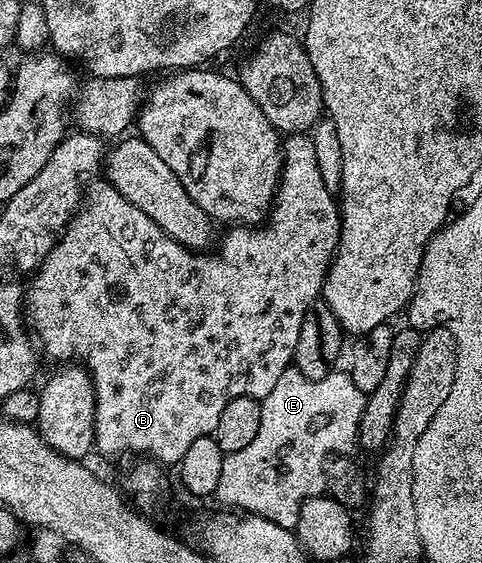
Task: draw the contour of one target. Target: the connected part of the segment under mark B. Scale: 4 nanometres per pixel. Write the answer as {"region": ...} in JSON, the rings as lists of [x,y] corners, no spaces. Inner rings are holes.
{"region":[[[308,133],[291,134],[283,142],[280,185],[276,189],[276,199],[272,202],[266,220],[255,227],[229,229],[232,230],[224,237],[224,253],[188,249],[170,235],[166,235],[162,227],[158,227],[158,223],[154,223],[154,219],[146,215],[146,211],[138,211],[138,207],[127,201],[113,185],[100,179],[97,185],[92,185],[89,189],[87,186],[86,196],[80,208],[76,210],[75,217],[69,221],[67,229],[61,232],[44,262],[31,274],[32,282],[26,285],[22,310],[27,328],[34,334],[43,356],[45,353],[56,361],[79,363],[86,370],[96,396],[94,449],[97,454],[100,452],[108,457],[116,457],[119,453],[140,453],[136,455],[143,455],[161,466],[179,466],[182,455],[186,455],[186,450],[190,448],[190,443],[215,434],[218,418],[222,416],[222,410],[226,408],[226,403],[230,403],[230,399],[263,399],[270,395],[270,391],[274,391],[274,383],[282,379],[282,371],[286,371],[293,364],[298,347],[298,331],[302,331],[302,315],[306,315],[306,311],[323,294],[328,268],[332,266],[336,248],[340,245],[340,207],[337,198],[330,191],[326,191],[322,171],[318,171],[318,158],[314,156],[314,143]]]}

